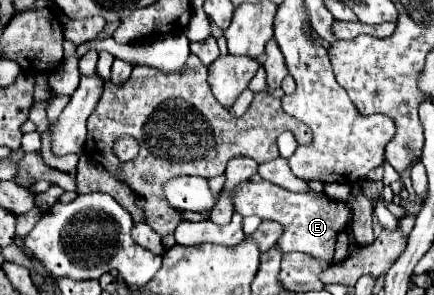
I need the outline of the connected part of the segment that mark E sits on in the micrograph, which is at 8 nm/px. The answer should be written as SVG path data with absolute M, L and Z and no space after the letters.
M267 180L241 182L233 190L233 208L241 216L259 216L261 220L273 220L283 226L283 234L277 242L283 252L305 252L325 264L339 264L363 246L353 236L353 214L345 202L329 198L325 192L289 192Z

